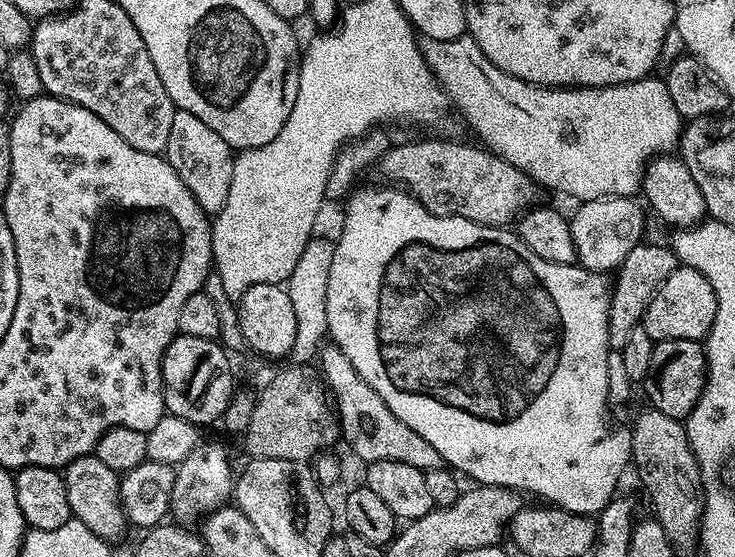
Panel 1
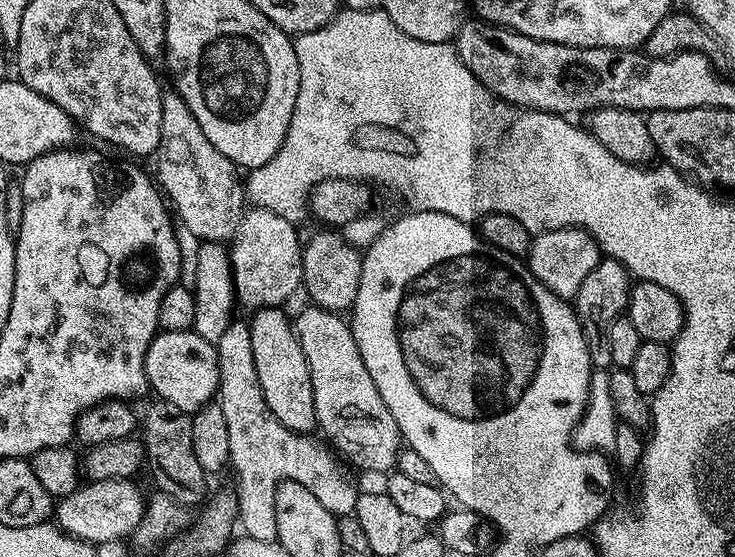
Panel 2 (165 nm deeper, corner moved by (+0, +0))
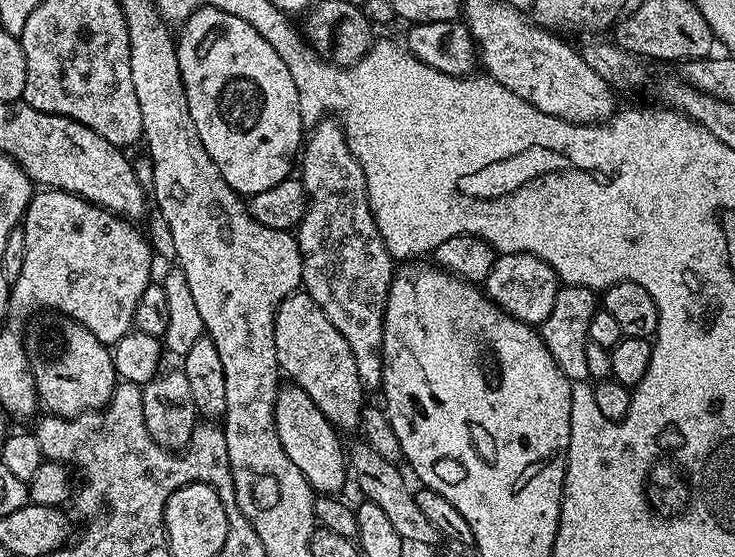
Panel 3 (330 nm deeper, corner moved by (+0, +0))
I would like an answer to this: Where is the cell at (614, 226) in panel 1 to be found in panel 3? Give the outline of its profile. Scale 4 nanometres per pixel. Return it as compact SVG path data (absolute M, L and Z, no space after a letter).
M506 252L497 255L488 271L486 291L491 300L513 318L524 324L539 326L546 318L550 318L550 310L554 310L554 298L561 290L560 279L555 270L542 258L529 252Z

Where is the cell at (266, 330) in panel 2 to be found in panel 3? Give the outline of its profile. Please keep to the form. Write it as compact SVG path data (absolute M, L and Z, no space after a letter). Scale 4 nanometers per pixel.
M288 382L277 391L274 402L274 422L278 430L278 442L282 442L282 450L302 470L304 477L308 479L308 484L316 494L336 494L343 486L344 479L349 479L350 472L346 467L346 448L340 445L341 433L314 406L314 398L306 394L294 383Z

